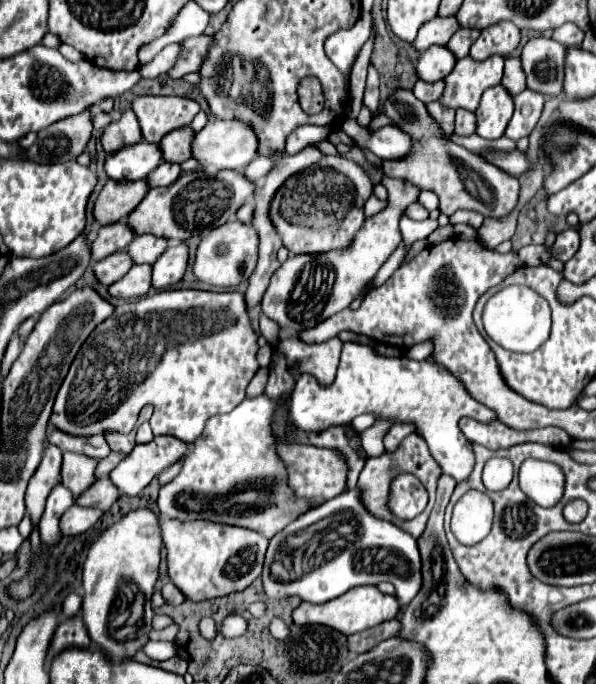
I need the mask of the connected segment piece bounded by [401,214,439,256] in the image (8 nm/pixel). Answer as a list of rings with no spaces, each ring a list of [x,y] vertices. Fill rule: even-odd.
[[[405,214],[401,218],[401,234],[403,234],[403,242],[405,242],[405,256],[411,250],[411,244],[417,240],[425,240],[433,230],[437,230],[437,220],[423,220],[423,222],[413,222],[409,220]]]

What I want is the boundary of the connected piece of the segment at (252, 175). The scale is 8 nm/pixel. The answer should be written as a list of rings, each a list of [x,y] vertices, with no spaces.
[[[257,156],[251,164],[245,166],[243,174],[247,180],[251,182],[257,182],[261,180],[265,174],[269,174],[269,168],[273,166],[273,156]]]

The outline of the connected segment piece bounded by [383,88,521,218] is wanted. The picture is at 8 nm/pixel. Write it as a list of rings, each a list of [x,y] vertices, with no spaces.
[[[403,88],[397,90],[383,104],[383,112],[391,116],[397,122],[397,126],[409,132],[415,144],[419,144],[419,148],[415,148],[405,160],[385,160],[383,162],[385,176],[409,180],[411,184],[417,184],[423,190],[433,190],[441,200],[439,210],[445,212],[447,216],[451,216],[457,210],[473,210],[483,214],[485,218],[505,218],[509,212],[515,210],[521,188],[519,180],[491,166],[477,154],[447,140],[447,136],[435,126],[435,120],[427,116],[429,112],[425,104],[417,100],[413,92]]]

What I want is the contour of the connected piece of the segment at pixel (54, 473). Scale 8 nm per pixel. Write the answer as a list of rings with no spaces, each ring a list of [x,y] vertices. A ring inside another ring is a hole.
[[[47,444],[43,460],[35,470],[35,474],[31,476],[27,496],[25,496],[27,512],[33,524],[39,522],[45,508],[45,500],[53,490],[53,484],[59,482],[59,474],[61,474],[61,450],[55,444]]]

